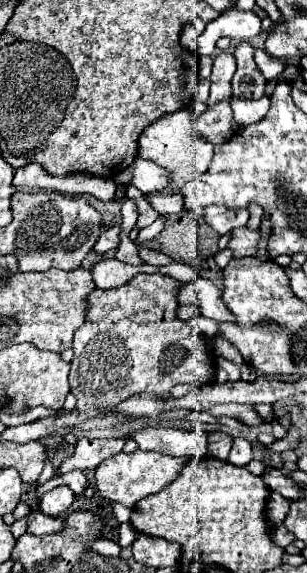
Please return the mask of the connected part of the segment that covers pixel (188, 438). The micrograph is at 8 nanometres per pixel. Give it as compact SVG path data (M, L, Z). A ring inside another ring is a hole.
M147 427L131 435L139 449L157 451L171 457L205 457L207 455L207 437L205 431L181 431L181 429L163 429L163 427Z

